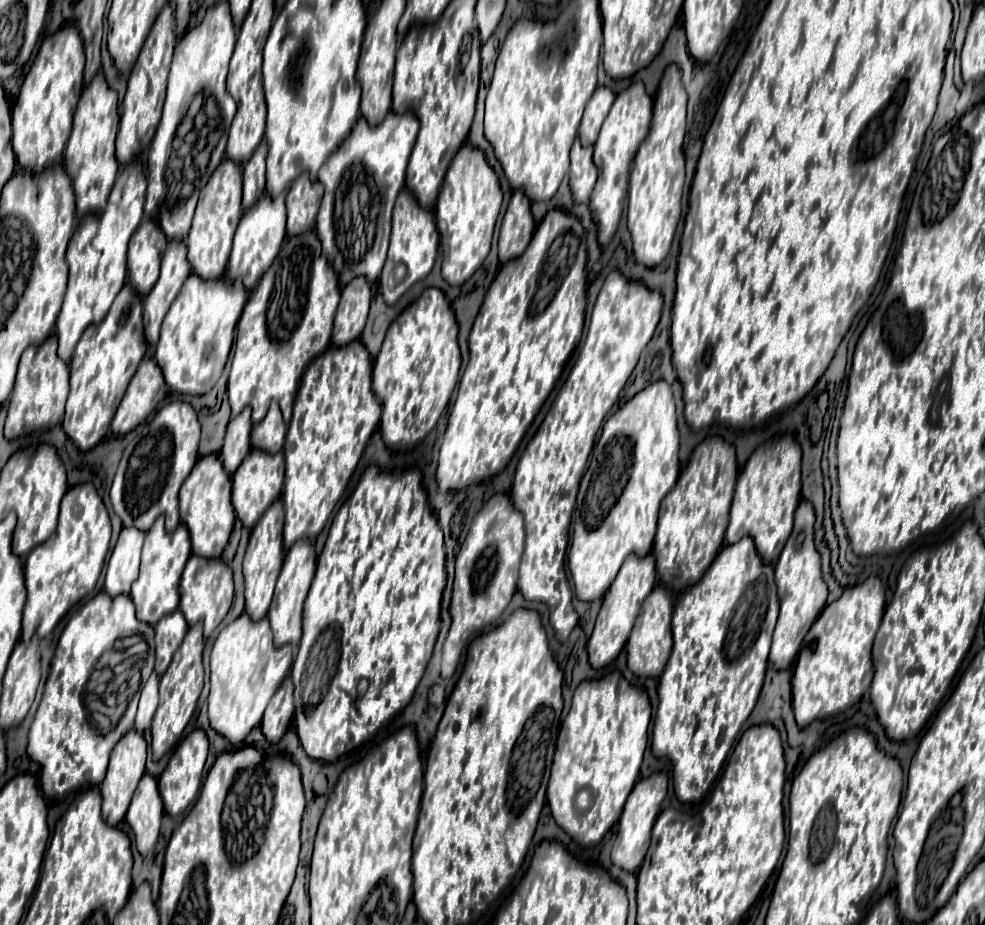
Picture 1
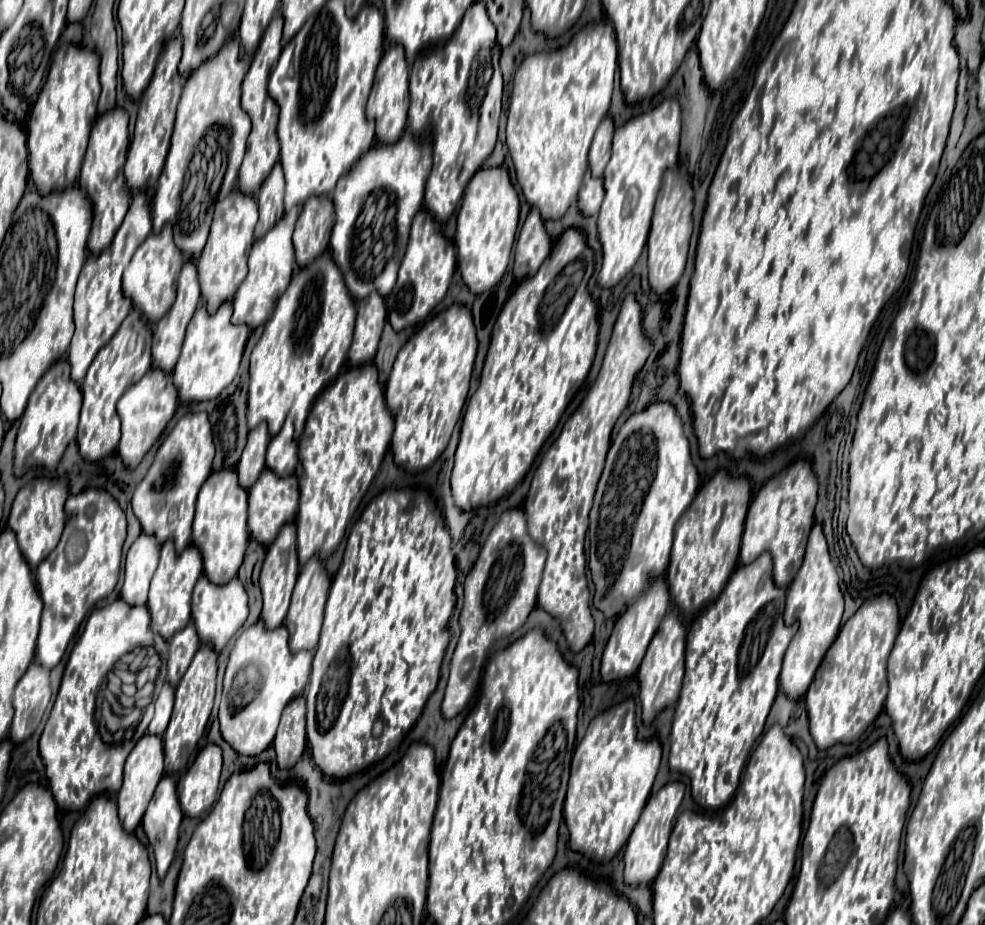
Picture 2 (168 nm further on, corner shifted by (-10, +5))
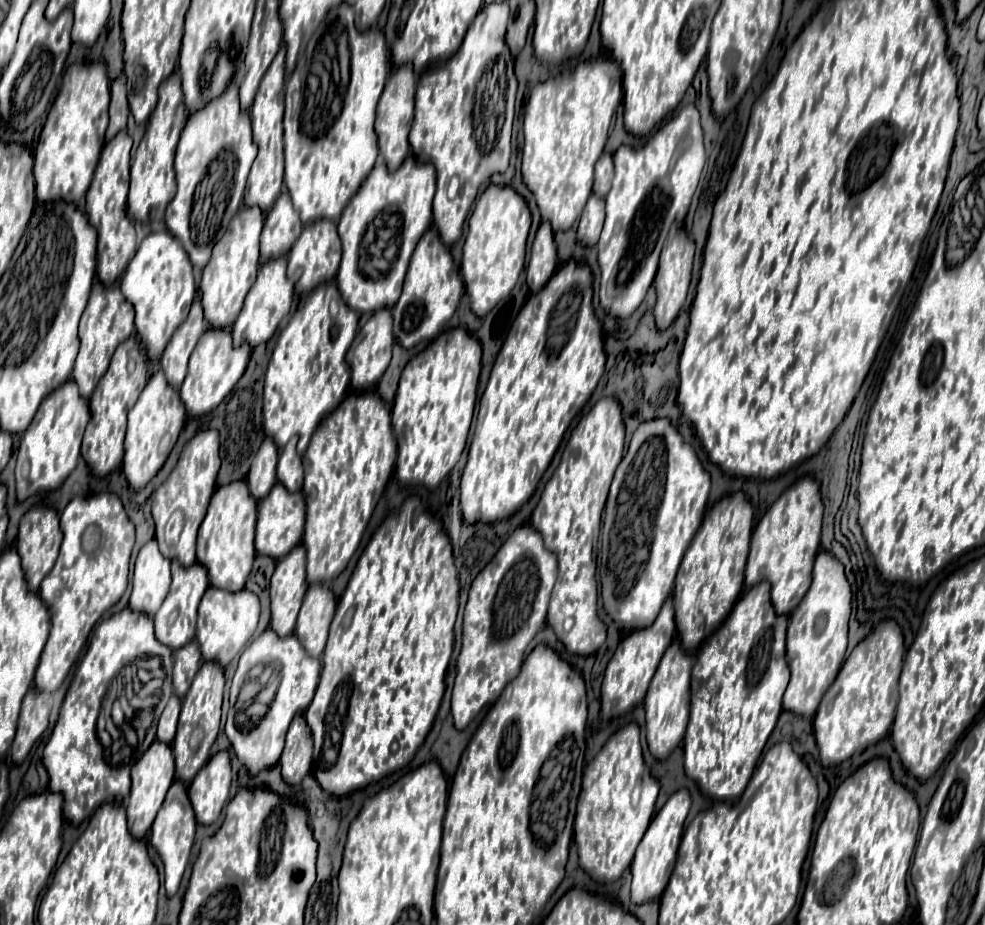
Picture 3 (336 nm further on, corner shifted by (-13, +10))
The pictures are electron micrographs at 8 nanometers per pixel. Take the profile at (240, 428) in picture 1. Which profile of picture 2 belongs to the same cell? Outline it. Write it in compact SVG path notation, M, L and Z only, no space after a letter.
M260 423L254 431L250 431L246 449L244 449L242 459L236 467L238 477L240 477L240 487L250 489L256 483L256 479L260 477L260 473L266 469L268 441L270 441L270 435L268 435L266 423Z

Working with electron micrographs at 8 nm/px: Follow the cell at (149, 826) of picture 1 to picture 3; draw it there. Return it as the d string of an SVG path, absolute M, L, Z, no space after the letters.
M175 780L163 800L163 806L157 812L157 818L151 826L151 844L159 852L163 866L165 866L165 890L167 896L173 896L179 888L181 876L185 872L185 866L189 862L189 852L193 846L193 836L195 836L195 814L191 808L191 802L187 798L187 786L179 780Z

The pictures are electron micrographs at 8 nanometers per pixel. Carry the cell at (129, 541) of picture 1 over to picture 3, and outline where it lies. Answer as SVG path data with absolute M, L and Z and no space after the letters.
M149 540L141 546L133 570L133 590L129 598L131 610L149 616L153 616L155 610L159 610L171 584L169 564L171 560L159 552L155 540Z

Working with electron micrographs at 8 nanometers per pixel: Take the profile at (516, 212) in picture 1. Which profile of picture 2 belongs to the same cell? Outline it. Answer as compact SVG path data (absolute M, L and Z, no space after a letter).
M532 209L516 241L516 259L514 259L516 281L532 277L540 269L544 259L550 255L550 251L552 251L552 239L544 229L540 211Z

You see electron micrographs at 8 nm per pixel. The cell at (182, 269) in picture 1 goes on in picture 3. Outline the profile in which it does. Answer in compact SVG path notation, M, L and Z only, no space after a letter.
M199 294L195 296L193 304L191 304L191 310L189 310L189 316L187 320L173 332L169 344L165 346L163 354L161 354L161 370L165 372L167 380L171 386L179 388L183 378L185 378L185 372L187 372L187 360L189 360L189 354L193 352L199 336L205 332L205 318L203 318L203 308L201 308L201 298Z

